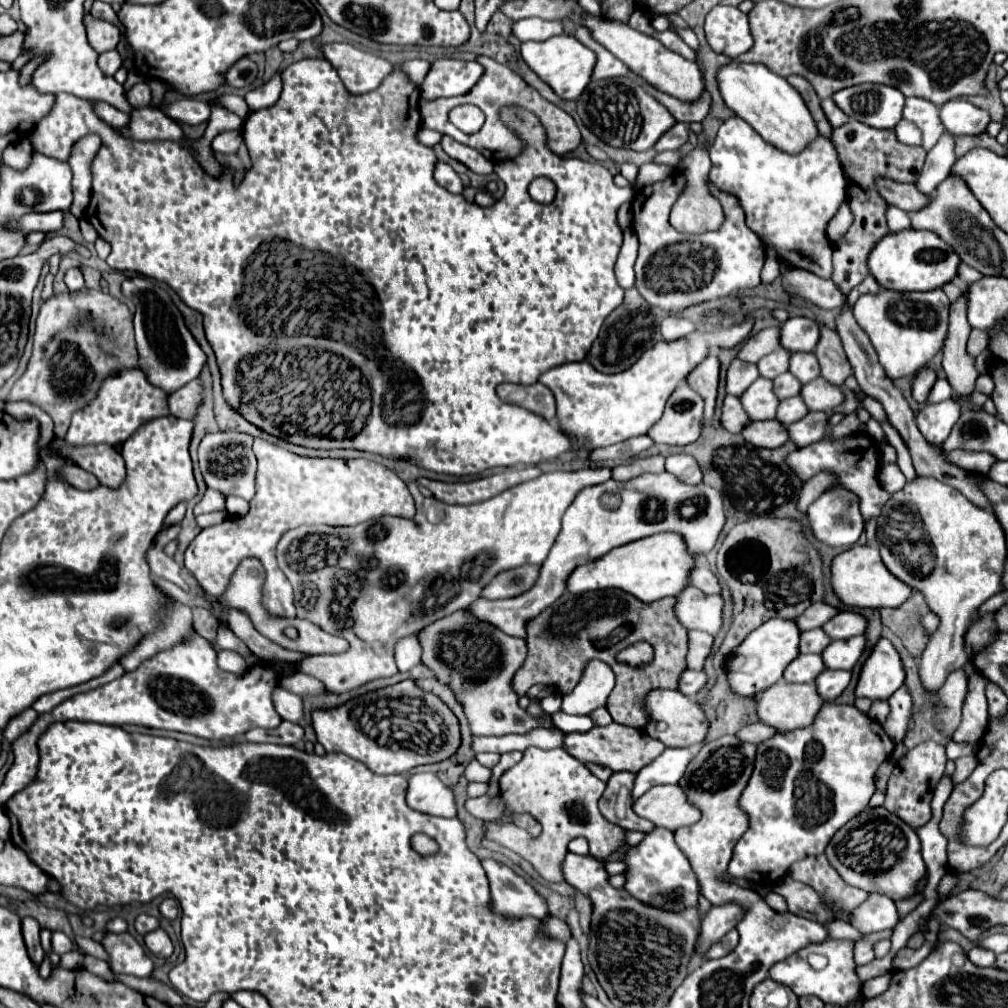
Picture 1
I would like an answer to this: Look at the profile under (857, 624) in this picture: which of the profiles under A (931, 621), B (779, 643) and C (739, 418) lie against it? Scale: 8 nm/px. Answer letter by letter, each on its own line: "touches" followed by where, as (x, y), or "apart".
A: apart
B: apart
C: apart

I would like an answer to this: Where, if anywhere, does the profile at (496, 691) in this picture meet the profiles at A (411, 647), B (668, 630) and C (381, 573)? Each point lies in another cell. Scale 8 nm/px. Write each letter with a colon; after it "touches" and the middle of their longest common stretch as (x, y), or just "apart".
A: touches (420, 646)
B: touches (518, 669)
C: touches (442, 618)

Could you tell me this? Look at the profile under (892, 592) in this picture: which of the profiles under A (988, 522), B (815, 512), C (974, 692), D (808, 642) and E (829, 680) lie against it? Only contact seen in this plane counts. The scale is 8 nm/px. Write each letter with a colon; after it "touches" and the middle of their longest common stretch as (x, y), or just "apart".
A: touches (891, 570)
B: touches (849, 547)
C: apart
D: apart
E: apart

